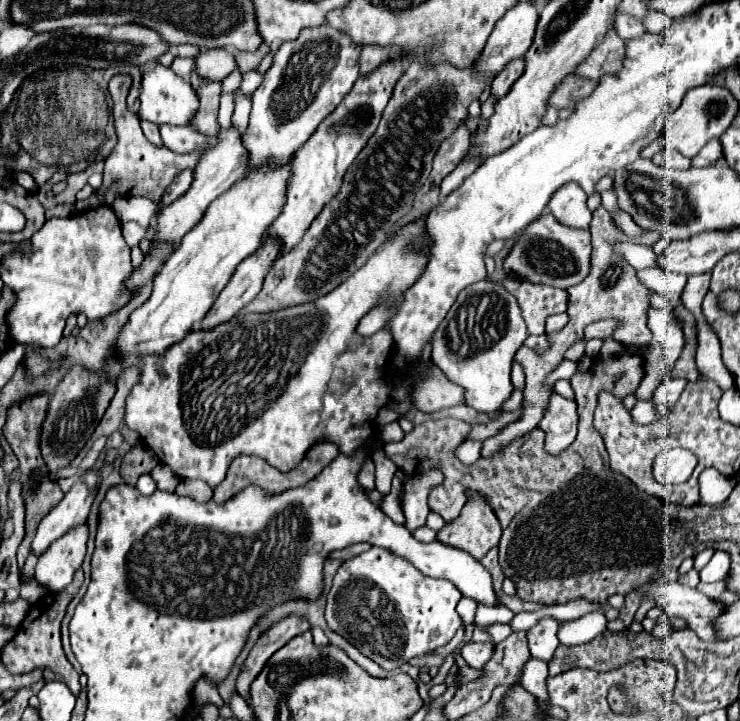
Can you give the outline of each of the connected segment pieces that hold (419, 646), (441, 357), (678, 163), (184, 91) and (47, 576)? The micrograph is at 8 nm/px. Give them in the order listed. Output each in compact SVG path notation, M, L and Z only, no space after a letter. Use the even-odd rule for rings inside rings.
M372 547L370 551L344 561L334 575L332 589L328 591L326 597L328 597L326 603L328 627L334 633L342 635L362 655L366 655L386 671L400 667L412 657L436 651L454 637L458 627L462 627L462 619L456 613L456 603L460 601L462 593L456 589L456 585L446 579L422 575L408 559L384 547Z
M482 279L478 283L468 285L456 299L456 303L452 305L452 309L448 311L448 315L444 317L444 321L440 323L438 331L436 331L436 339L432 343L432 361L436 367L442 369L442 373L462 385L466 389L466 405L474 407L476 411L498 411L512 395L514 387L510 381L510 369L512 369L512 359L516 349L524 343L524 339L528 337L526 331L526 323L522 317L522 309L516 301L516 297L504 287L502 281L490 281L490 279ZM462 307L466 307L466 315L474 317L474 327L470 327L466 323L466 319L460 323L460 311Z
M666 138L664 150L660 155L655 156L655 163L670 169L688 169L691 166L691 159L684 157L677 149L666 147Z
M158 65L154 71L144 71L142 91L140 91L140 119L148 119L152 123L172 123L172 125L188 125L190 117L198 109L198 97L192 85L178 77L170 67Z
M80 525L52 543L52 547L44 551L44 555L40 555L34 577L42 587L46 587L48 593L58 593L72 581L74 571L84 561L86 541L88 527Z

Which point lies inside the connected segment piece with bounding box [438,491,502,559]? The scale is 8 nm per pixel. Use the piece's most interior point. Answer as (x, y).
(476, 530)

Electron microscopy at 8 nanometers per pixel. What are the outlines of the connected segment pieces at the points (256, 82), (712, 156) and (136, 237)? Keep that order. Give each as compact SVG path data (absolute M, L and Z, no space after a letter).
M256 69L254 71L248 71L248 73L244 73L244 79L242 79L240 89L246 91L246 93L252 93L252 91L256 91L262 85L262 81L264 81L264 73L258 73Z
M712 139L712 141L708 141L708 143L704 145L704 149L702 149L696 157L692 157L692 165L704 167L704 165L708 165L708 163L714 163L720 155L722 155L722 145L720 145L718 139Z
M130 221L130 223L122 223L122 233L124 233L126 243L132 247L132 245L138 245L138 241L146 235L146 229L140 227L138 223Z

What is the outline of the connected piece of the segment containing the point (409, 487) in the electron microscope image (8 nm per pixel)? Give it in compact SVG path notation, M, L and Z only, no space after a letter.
M430 471L424 475L414 475L404 481L404 497L402 497L402 511L404 511L404 527L408 531L416 531L424 525L426 515L430 513L430 507L426 503L428 491L434 487L434 483L440 483L440 473Z

